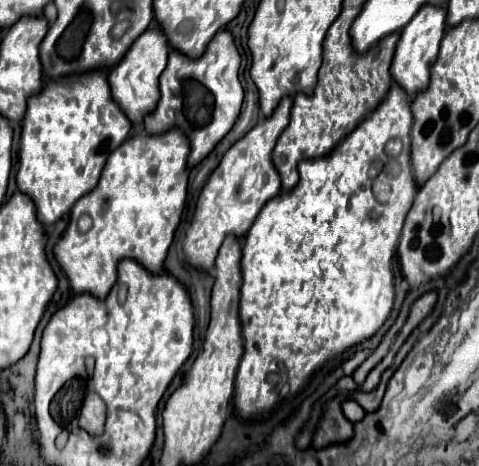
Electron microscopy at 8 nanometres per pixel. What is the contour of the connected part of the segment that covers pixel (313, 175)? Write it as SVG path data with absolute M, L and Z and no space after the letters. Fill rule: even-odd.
M394 83L378 109L330 155L300 163L298 185L268 201L246 233L240 259L242 291L238 311L244 355L234 383L234 407L242 419L254 419L270 411L282 389L296 395L328 359L370 339L388 319L394 303L392 259L406 213L418 193L410 169L410 103L408 95ZM390 139L400 139L404 145L396 157L384 153Z

